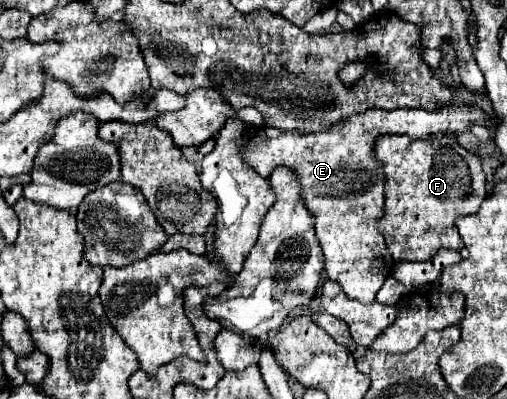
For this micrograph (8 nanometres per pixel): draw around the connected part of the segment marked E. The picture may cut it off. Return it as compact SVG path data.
M460 105L438 111L366 109L316 133L263 126L240 151L240 159L262 177L270 177L276 167L286 167L298 177L302 189L300 195L314 219L316 237L324 251L324 271L330 279L342 285L348 297L372 303L378 289L392 273L392 255L376 229L376 219L384 213L384 173L372 155L376 137L382 133L406 133L412 139L434 139L442 133L458 135L472 123L488 123L478 107Z

